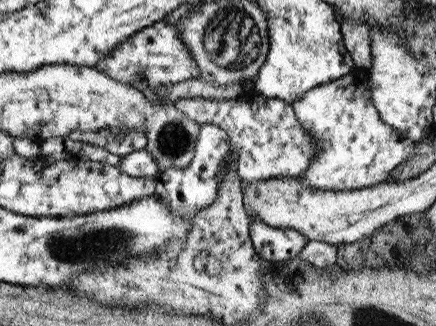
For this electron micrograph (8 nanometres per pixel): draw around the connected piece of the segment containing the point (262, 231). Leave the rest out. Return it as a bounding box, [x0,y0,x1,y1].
[248,221,309,260]

